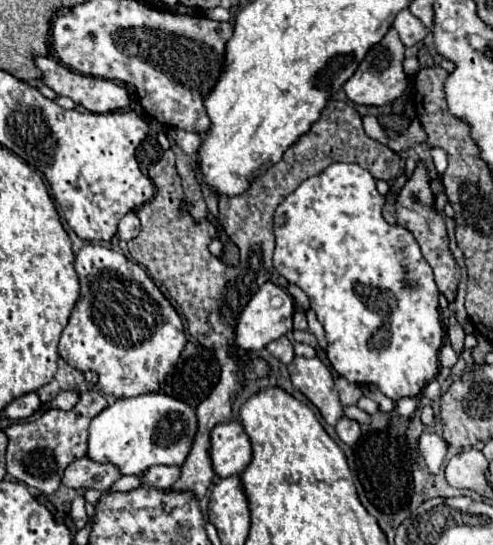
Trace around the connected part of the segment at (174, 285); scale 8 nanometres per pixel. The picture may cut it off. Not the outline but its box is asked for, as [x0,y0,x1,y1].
[128,100,400,498]

